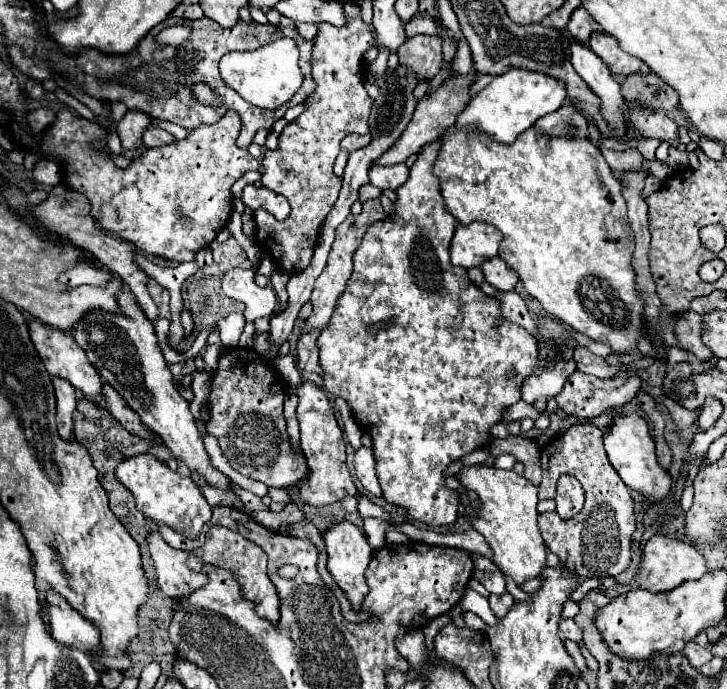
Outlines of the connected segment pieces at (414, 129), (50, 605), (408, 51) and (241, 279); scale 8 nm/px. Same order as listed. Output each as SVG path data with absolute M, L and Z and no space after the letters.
M471 71L469 75L455 75L451 79L447 79L443 85L439 85L435 91L431 91L429 95L425 95L417 107L415 113L411 117L411 123L407 125L407 129L401 133L399 141L395 141L395 145L383 153L375 163L377 165L397 165L397 163L405 163L411 155L417 155L425 145L437 141L437 137L443 133L445 127L455 125L457 115L465 109L465 105L469 103L469 89L475 83L477 73Z
M53 589L45 593L45 601L51 633L57 641L71 647L83 647L87 653L97 649L99 629L95 629L95 625L91 625L81 613L75 613L75 609Z
M413 37L403 43L401 49L397 49L399 63L411 67L417 71L417 77L423 79L433 79L441 71L441 45L439 37Z
M231 269L223 277L223 291L235 301L245 303L245 321L267 317L275 311L277 299L273 289L257 287L253 281L253 269Z

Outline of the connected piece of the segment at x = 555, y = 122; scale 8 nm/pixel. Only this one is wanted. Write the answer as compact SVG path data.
M565 103L555 113L541 117L535 125L547 135L551 133L551 137L587 137L587 121L571 103Z

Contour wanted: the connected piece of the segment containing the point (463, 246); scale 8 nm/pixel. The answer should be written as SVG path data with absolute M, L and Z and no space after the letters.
M489 223L457 225L451 241L451 263L465 269L481 267L491 257L497 257L499 243L501 233Z

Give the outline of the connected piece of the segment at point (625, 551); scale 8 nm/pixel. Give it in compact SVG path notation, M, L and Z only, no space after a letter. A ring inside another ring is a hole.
M591 423L571 425L565 433L553 437L541 449L543 481L539 485L539 499L553 499L559 475L573 475L585 491L583 509L571 517L561 519L555 511L539 515L539 531L547 547L557 553L561 563L575 571L581 579L605 577L611 573L623 573L631 561L631 535L635 531L633 499L623 485L621 477L613 469L603 449L603 433L609 427L595 427Z

